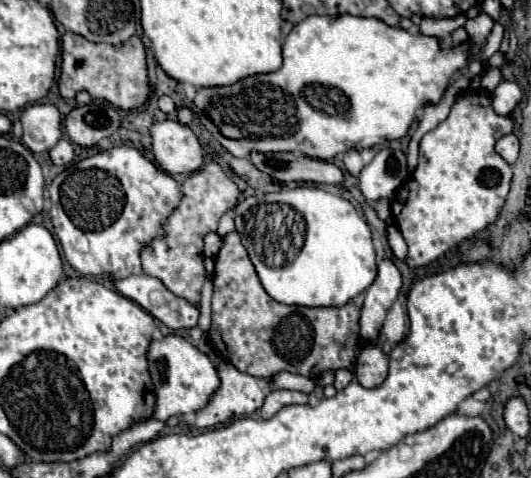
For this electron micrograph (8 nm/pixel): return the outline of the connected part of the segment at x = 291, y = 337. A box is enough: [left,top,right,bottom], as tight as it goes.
[208,232,360,380]

